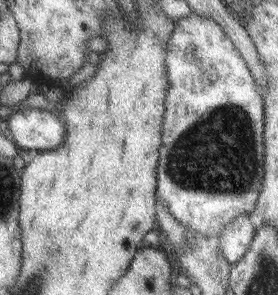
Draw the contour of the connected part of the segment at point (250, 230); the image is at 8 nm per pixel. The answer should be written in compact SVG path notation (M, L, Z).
M241 214L225 226L218 241L225 260L234 265L244 258L251 245L256 228L250 223L250 214Z

